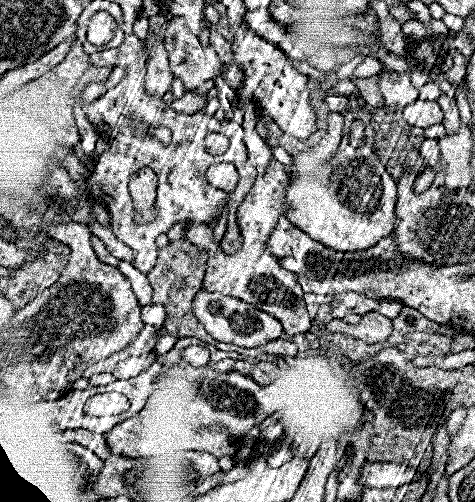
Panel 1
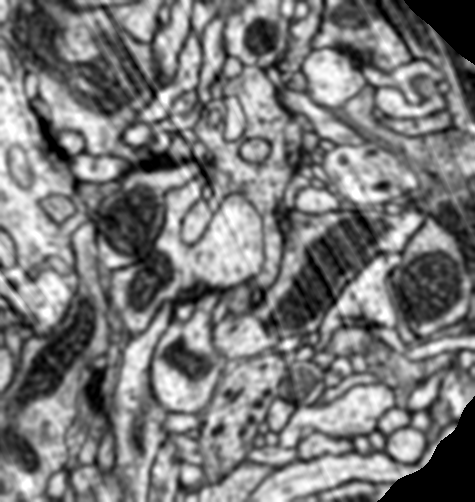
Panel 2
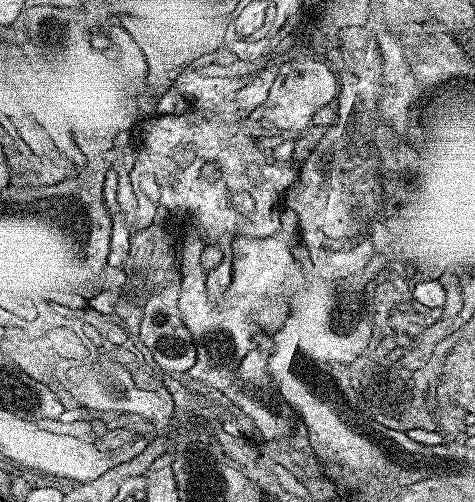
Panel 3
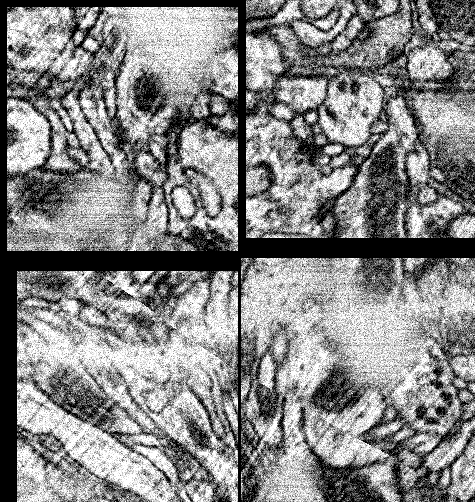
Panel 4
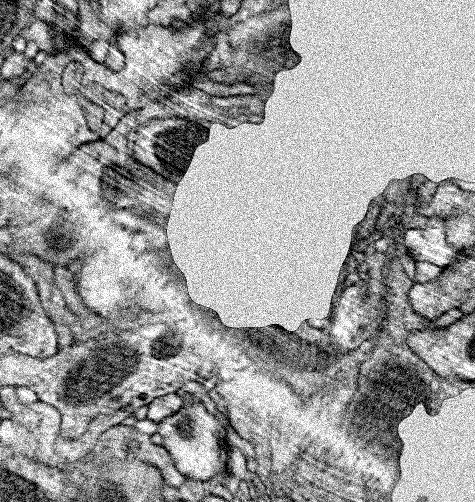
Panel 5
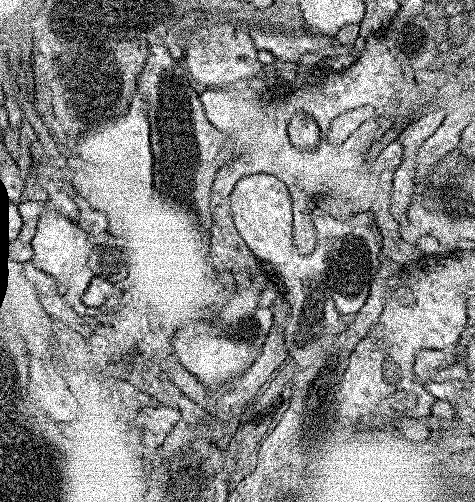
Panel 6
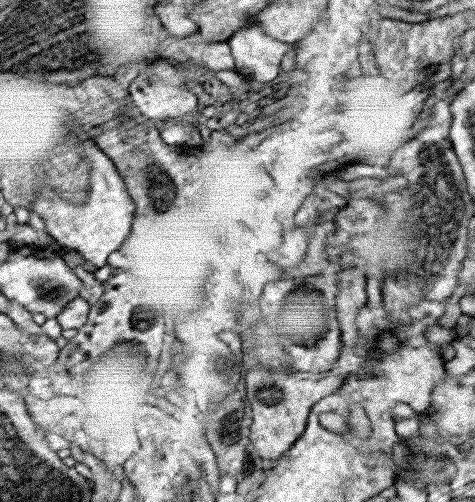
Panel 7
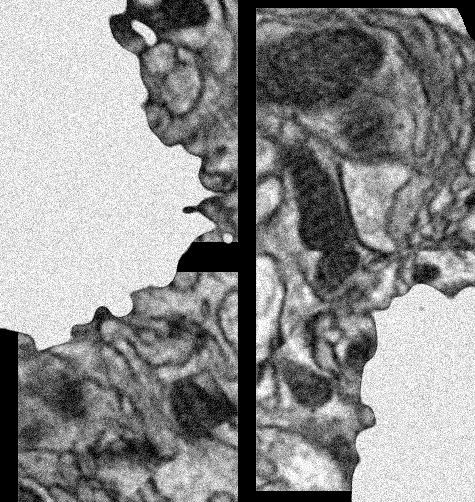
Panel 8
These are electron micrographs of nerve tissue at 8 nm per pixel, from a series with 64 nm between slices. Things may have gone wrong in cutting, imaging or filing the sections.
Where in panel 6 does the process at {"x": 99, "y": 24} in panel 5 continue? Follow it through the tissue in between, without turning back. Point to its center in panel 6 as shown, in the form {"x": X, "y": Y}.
{"x": 440, "y": 391}

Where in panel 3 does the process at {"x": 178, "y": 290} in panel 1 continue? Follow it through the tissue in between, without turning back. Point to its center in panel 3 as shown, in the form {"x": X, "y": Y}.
{"x": 153, "y": 260}

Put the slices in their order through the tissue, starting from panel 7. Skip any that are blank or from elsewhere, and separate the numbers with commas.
7, 5, 8, 6, 2, 4, 3, 1

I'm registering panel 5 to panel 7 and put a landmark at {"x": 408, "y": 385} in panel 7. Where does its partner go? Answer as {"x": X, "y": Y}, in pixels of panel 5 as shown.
{"x": 141, "y": 57}

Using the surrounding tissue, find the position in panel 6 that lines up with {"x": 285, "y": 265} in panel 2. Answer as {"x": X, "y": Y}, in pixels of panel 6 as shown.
{"x": 206, "y": 183}

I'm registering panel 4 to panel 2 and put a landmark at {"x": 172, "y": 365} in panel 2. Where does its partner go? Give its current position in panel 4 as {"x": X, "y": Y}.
{"x": 337, "y": 440}

